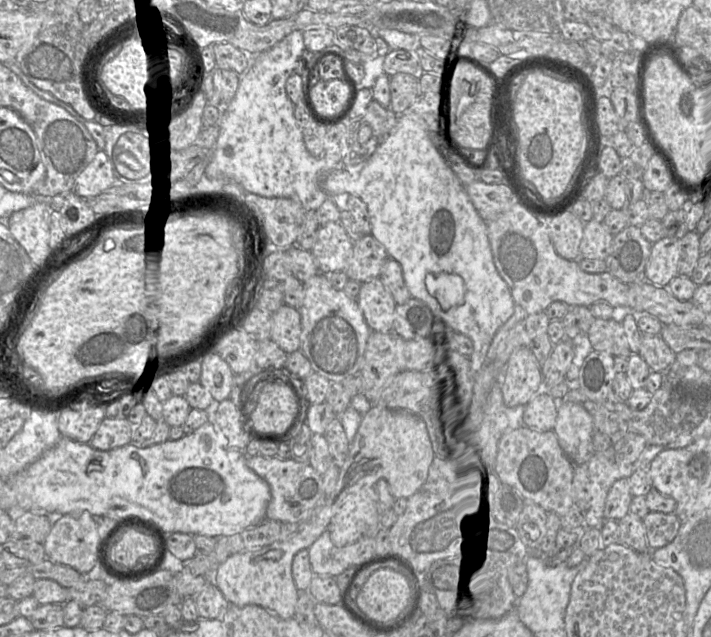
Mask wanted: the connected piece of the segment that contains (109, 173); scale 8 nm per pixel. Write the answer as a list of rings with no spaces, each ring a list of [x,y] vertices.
[[[99,149],[94,159],[77,177],[72,192],[82,198],[91,198],[118,184],[126,183],[117,182],[112,161]]]

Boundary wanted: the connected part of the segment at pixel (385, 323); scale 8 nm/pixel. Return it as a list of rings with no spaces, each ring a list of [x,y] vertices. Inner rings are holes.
[[[379,277],[361,283],[356,300],[372,332],[392,332],[397,304]]]

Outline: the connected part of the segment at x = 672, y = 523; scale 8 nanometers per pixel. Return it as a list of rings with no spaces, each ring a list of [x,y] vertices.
[[[649,512],[642,521],[651,551],[671,543],[681,526],[681,521],[675,513]]]

